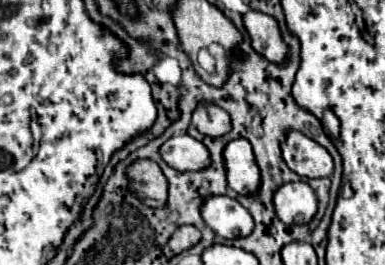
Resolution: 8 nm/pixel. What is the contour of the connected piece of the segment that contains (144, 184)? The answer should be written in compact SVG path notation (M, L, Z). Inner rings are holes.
M139 159L129 167L131 191L149 207L165 207L169 183L161 167L151 159Z

